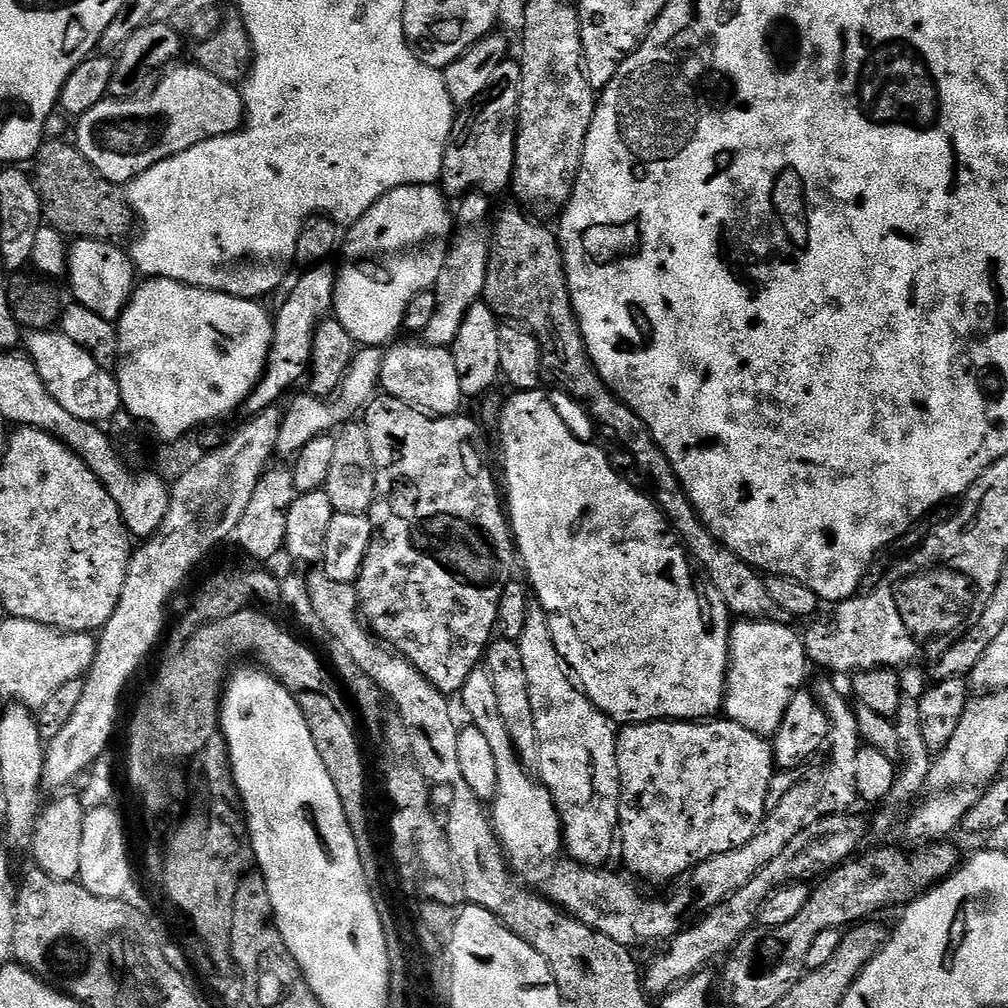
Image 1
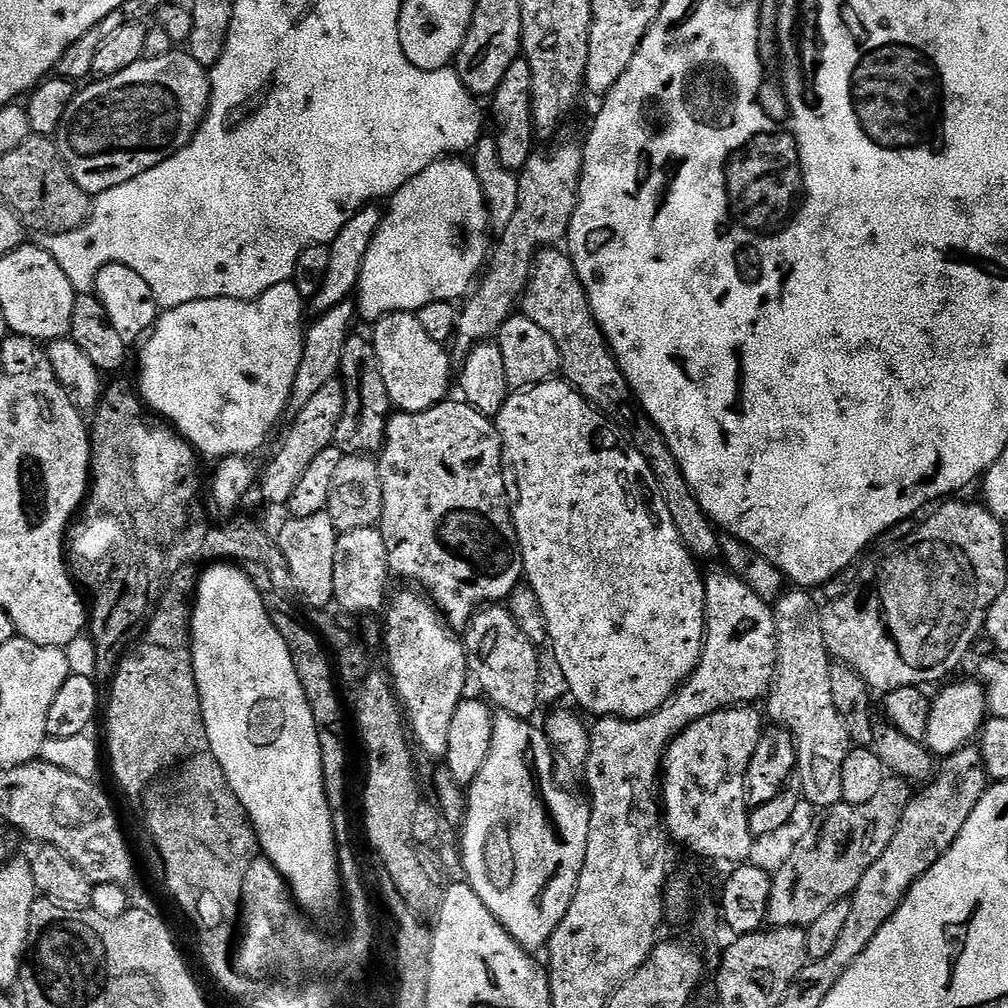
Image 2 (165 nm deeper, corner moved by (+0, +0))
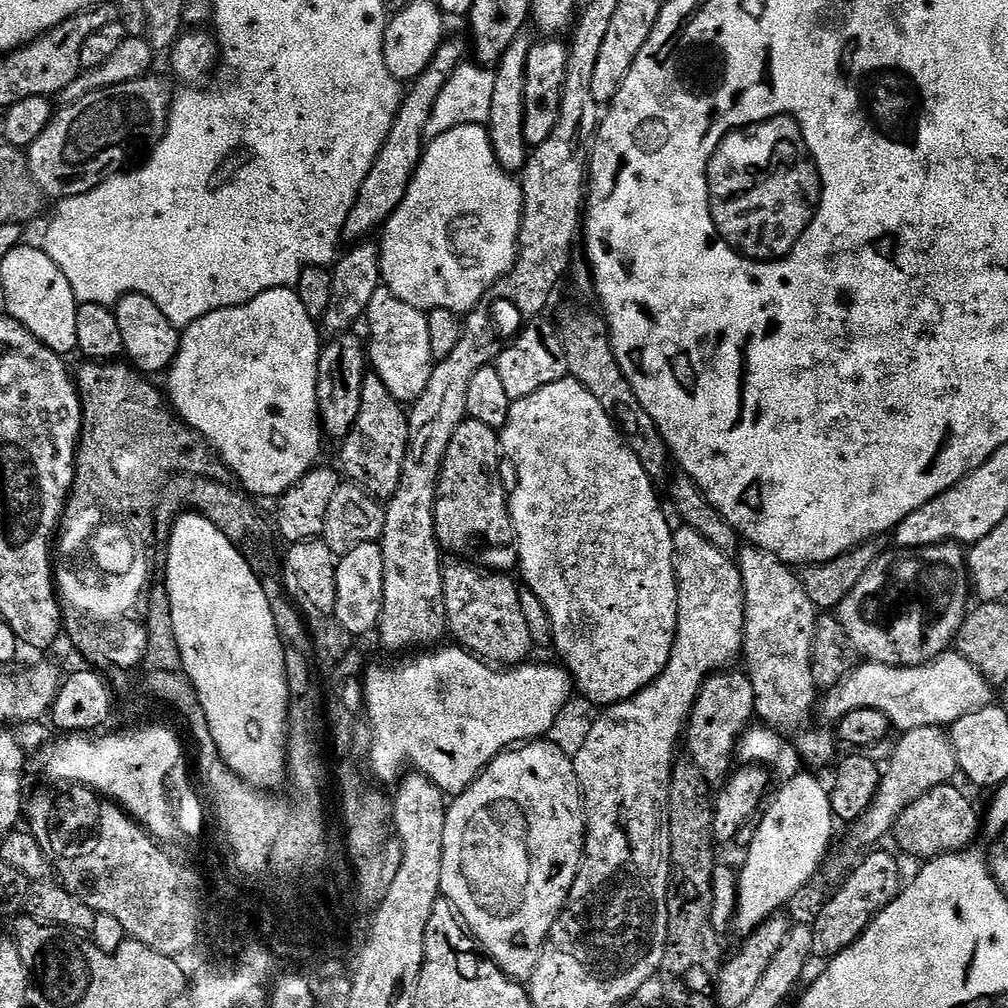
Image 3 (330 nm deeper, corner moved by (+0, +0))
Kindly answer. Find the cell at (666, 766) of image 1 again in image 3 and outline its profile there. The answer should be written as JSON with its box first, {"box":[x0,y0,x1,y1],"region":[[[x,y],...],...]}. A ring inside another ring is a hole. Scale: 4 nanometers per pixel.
{"box":[686,670,756,786],"region":[[[721,670],[709,676],[698,694],[686,725],[687,755],[692,757],[698,770],[702,770],[702,774],[712,786],[728,779],[734,768],[732,756],[734,760],[740,738],[748,731],[756,716],[754,686],[747,671],[732,671]]]}

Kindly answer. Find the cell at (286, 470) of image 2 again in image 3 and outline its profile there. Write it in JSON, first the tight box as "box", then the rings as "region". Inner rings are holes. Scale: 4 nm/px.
{"box":[318,334,366,442],"region":[[[336,334],[320,349],[318,362],[318,406],[323,431],[336,442],[343,441],[358,418],[362,406],[362,382],[366,375],[366,344],[356,334]]]}

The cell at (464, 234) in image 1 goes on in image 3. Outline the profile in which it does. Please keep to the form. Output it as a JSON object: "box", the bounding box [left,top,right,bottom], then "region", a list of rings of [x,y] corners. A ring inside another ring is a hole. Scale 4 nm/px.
{"box":[486,30,534,174],"region":[[[524,30],[518,33],[509,49],[502,54],[499,63],[495,65],[494,102],[490,102],[490,118],[486,125],[498,162],[507,172],[513,174],[523,173],[530,155],[530,145],[524,137],[524,91],[526,90],[526,58],[530,58],[534,40],[533,37],[528,37],[528,34]]]}

